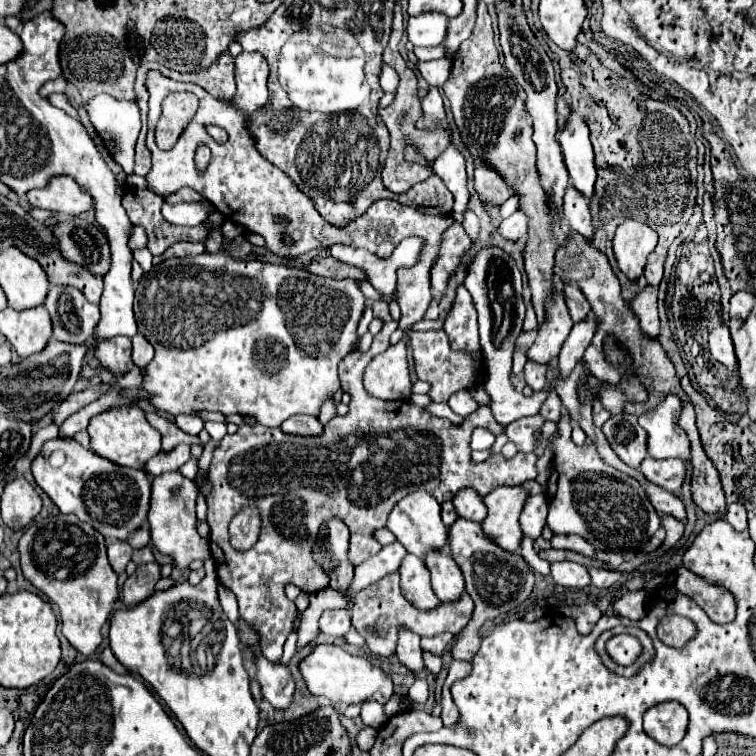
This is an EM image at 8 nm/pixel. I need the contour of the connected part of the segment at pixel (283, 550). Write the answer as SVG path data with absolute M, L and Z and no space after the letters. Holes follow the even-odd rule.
M397 322L383 324L381 332L373 336L371 350L367 354L355 352L347 354L345 360L339 364L339 378L341 388L351 394L349 414L335 416L323 430L321 436L295 436L285 434L281 428L265 428L261 424L255 426L241 426L235 434L227 434L219 448L213 452L213 462L209 468L209 482L211 492L207 496L207 522L211 526L211 554L217 562L217 576L223 586L227 586L239 602L241 618L247 620L259 634L261 634L261 654L269 662L277 662L283 654L283 644L287 636L295 630L296 606L290 601L284 588L287 584L299 586L303 592L313 594L329 586L329 574L317 564L313 558L313 544L319 534L321 524L331 518L339 518L347 524L351 538L349 538L349 562L353 566L365 562L369 556L381 550L381 544L373 538L373 532L383 528L391 508L403 496L415 490L427 490L439 504L453 500L453 496L461 488L475 488L479 496L484 497L497 486L517 486L527 480L537 478L537 454L519 452L515 458L505 458L501 454L487 458L481 464L471 460L471 435L475 428L491 428L499 434L501 426L495 420L492 411L487 406L480 406L473 414L465 417L463 425L453 426L449 420L437 418L427 410L415 406L409 400L379 400L371 396L363 388L363 372L365 366L381 352L389 348L389 336L397 330ZM255 504L261 510L261 536L259 542L247 552L235 552L229 544L227 524L235 512L243 506Z

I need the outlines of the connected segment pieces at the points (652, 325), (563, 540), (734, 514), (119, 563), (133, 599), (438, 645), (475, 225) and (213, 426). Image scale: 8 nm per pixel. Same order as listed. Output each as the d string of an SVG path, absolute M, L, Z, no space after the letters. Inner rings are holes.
M647 286L643 288L631 304L631 310L639 316L641 320L641 328L643 332L647 332L649 336L657 336L659 334L659 316L657 316L657 286Z
M569 534L569 536L553 536L551 546L553 548L561 548L561 550L573 550L573 552L583 554L583 556L595 556L595 548L585 538L575 536L575 534Z
M735 502L735 504L731 504L731 506L727 508L725 520L731 522L731 526L733 526L735 530L739 530L739 532L741 532L741 530L747 530L747 512L745 512L743 504L739 504L739 502Z
M113 540L113 542L109 542L107 552L109 552L109 562L111 562L111 566L115 568L115 572L123 572L125 566L127 566L127 562L131 560L133 548L129 546L129 542Z
M147 562L139 564L135 574L129 576L121 588L123 604L125 606L135 606L143 602L147 596L155 592L155 584L161 578L161 564L159 562Z
M435 636L431 640L421 640L421 644L423 644L425 652L441 656L447 650L447 646L451 644L451 640L453 640L453 636Z
M467 210L465 212L462 226L464 227L471 240L475 242L478 239L480 225L478 218L471 210ZM471 230L473 230L473 232L471 232Z
M205 422L205 430L209 432L209 436L219 442L225 434L227 434L227 426L221 424L221 422Z

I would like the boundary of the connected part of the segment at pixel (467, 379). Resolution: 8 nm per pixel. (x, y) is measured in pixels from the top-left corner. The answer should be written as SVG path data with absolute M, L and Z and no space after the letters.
M411 332L411 346L413 346L413 360L415 360L415 372L419 380L425 380L431 384L429 396L433 402L447 402L451 394L457 390L469 388L481 378L477 376L483 366L481 354L469 354L469 352L453 352L449 348L447 334L441 332Z

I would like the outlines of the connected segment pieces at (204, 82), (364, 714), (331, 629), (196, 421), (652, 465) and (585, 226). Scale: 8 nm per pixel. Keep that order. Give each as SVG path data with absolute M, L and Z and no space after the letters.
M225 54L225 56L219 56L217 64L207 72L199 72L199 74L179 74L179 72L175 72L175 74L181 78L181 82L195 82L215 98L231 100L231 96L235 94L235 74L233 74L233 70L235 70L233 56Z
M369 700L369 702L361 704L361 718L363 718L363 722L365 722L367 726L371 726L371 728L375 728L375 730L379 730L379 728L389 720L389 718L385 716L383 706L381 706L379 702L375 702L375 700Z
M325 610L319 620L319 628L323 634L339 638L351 630L351 614L349 610Z
M181 414L181 416L175 418L175 424L187 434L199 434L203 430L203 420L199 416L185 416L185 414Z
M647 456L639 470L649 482L653 482L655 486L659 486L671 494L677 494L681 490L681 484L685 482L685 476L687 476L687 468L681 458L655 460L655 458Z
M573 186L565 188L563 196L563 212L567 222L575 232L579 232L585 238L593 236L593 226L591 226L591 214L589 214L589 200L575 190Z

